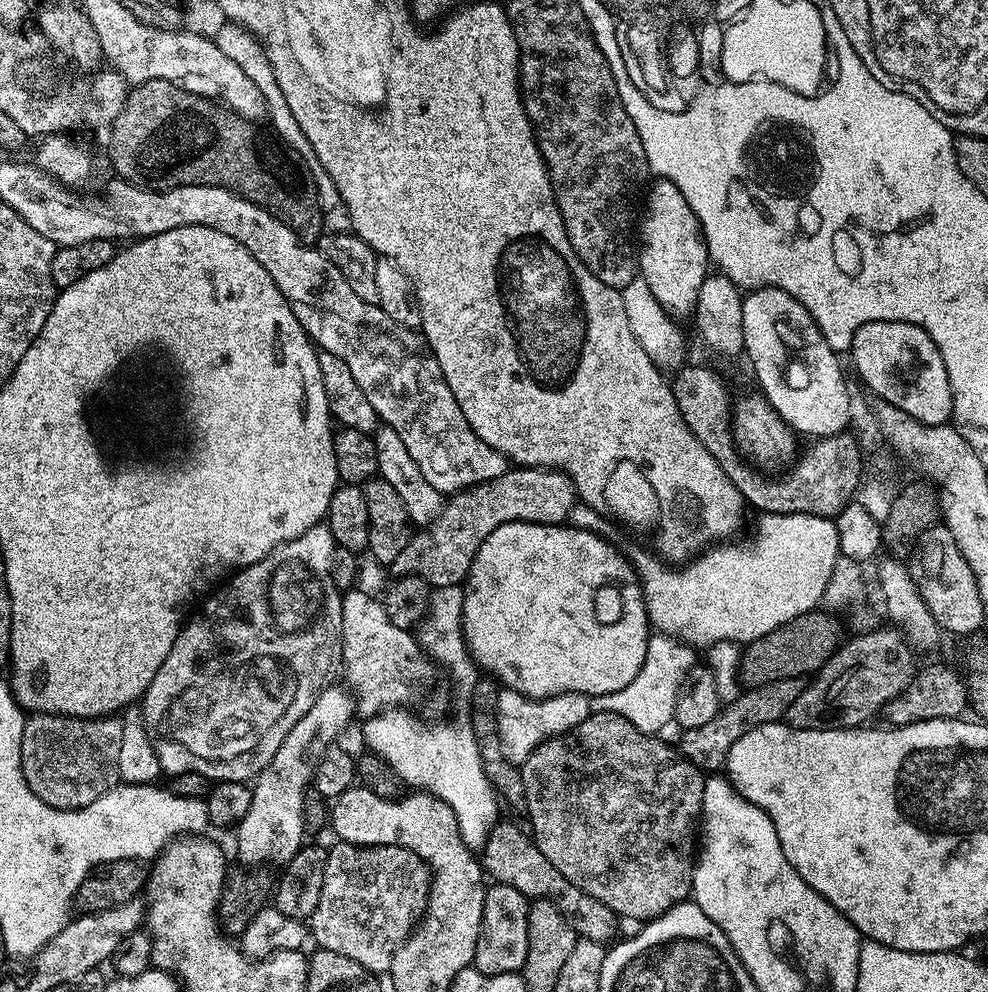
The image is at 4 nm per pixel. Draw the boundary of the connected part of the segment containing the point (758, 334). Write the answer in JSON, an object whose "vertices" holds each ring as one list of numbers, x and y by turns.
{"vertices":[[759,287,743,297,742,338,743,355,752,363,752,372,760,383,759,391,772,409,780,415,793,433,805,432,811,438,836,436,849,427,848,415,852,412,852,400,844,385,844,372,840,369,841,357,822,338,822,330,810,318,806,306,802,306,790,294,777,288]]}

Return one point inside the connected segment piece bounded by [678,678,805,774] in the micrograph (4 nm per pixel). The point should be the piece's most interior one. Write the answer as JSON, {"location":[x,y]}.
{"location":[706,747]}

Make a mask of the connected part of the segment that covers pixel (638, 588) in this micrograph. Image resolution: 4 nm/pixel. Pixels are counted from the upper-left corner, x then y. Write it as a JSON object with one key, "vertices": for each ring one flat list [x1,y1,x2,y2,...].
{"vertices":[[506,522,506,526,498,526,482,546,478,546,478,554,474,554,474,562,468,571,468,579,464,581,464,601,462,602,462,622,464,637,472,659,481,669,493,672,503,687,513,688,524,696,533,696,541,700,546,696,557,696,567,692,577,692,589,698,594,696,611,697,611,692,623,693,634,682,638,670,642,670,642,662,646,658,646,646,650,635,648,611,644,605,644,595,640,579,632,562,625,558,623,551,615,543,604,537,563,524,535,524,534,522]]}

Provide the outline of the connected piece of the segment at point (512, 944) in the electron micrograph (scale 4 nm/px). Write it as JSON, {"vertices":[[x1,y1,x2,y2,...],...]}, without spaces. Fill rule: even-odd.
{"vertices":[[493,883,484,893,482,906,482,926,478,934,474,966,482,974,510,974,520,972,526,962,528,937,529,897,524,896,514,886]]}

